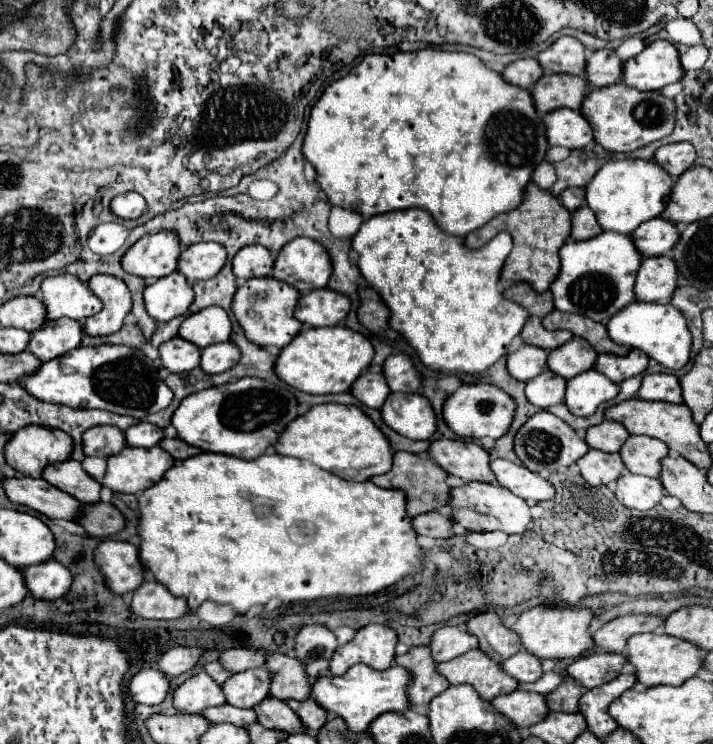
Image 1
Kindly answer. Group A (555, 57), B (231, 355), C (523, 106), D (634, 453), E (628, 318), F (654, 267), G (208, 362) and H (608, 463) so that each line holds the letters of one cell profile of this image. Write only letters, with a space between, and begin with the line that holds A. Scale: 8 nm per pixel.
A
B G
C
D
E
F
H

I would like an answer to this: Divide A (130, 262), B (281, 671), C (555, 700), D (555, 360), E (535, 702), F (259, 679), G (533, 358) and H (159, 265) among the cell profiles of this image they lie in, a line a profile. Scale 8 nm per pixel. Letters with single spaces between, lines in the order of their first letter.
A H
B
C
D
E
F
G

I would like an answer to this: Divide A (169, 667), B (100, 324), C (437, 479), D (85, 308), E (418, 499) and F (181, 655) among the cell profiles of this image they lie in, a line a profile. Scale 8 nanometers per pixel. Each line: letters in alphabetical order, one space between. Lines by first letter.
A F
B
C E
D

